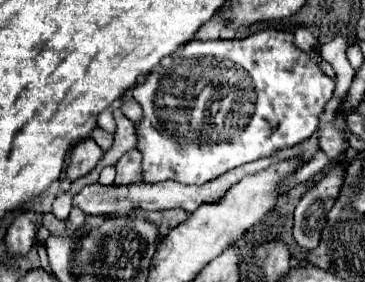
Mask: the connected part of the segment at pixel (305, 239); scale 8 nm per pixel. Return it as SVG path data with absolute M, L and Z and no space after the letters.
M334 167L324 173L324 177L306 191L294 211L294 239L304 249L314 249L320 241L320 233L326 225L326 215L332 209L344 171Z

